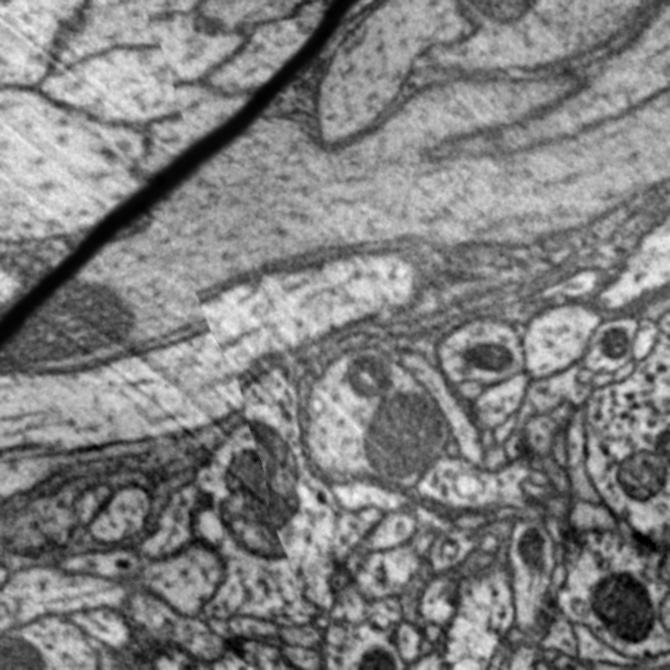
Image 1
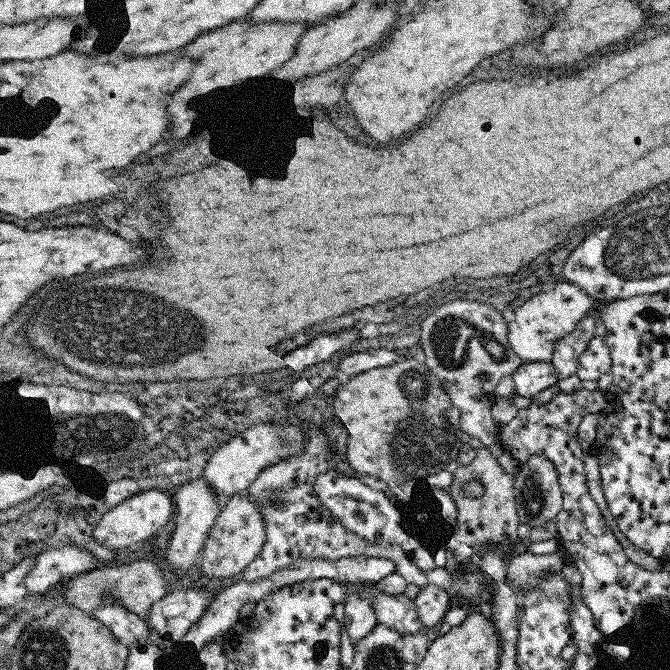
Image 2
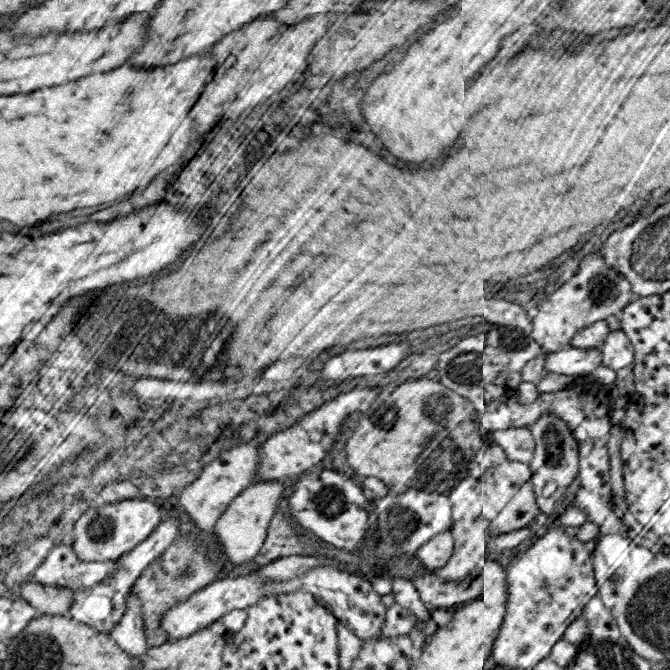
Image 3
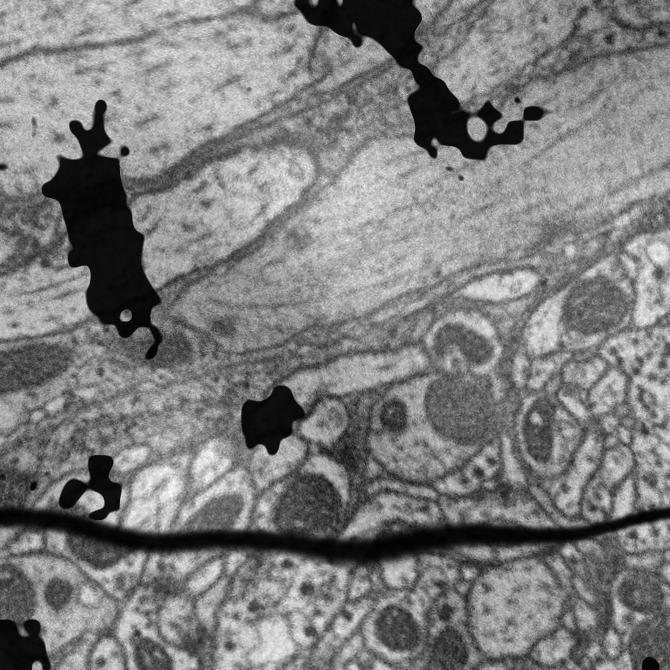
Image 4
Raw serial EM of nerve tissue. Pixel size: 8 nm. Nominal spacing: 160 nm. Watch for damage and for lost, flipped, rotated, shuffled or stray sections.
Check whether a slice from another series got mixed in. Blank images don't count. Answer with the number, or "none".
none

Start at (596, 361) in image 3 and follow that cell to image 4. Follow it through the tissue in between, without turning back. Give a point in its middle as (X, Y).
(583, 375)

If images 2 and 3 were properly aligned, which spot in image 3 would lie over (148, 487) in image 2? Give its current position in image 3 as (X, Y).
(143, 497)

